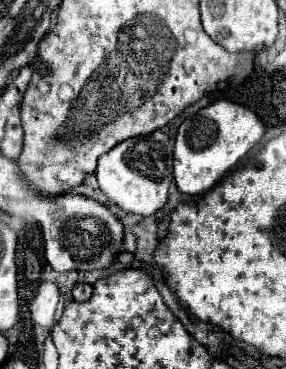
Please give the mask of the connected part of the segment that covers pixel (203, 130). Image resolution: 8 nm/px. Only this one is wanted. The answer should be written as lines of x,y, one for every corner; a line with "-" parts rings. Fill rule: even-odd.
216,100
184,120
174,144
174,180
182,194
198,196
208,192
264,134
260,118
246,106
230,100

